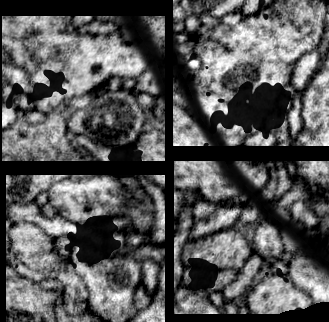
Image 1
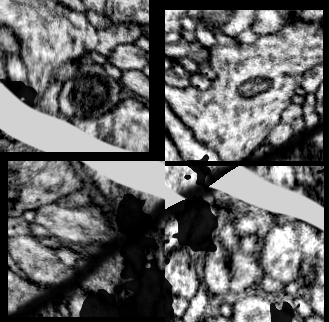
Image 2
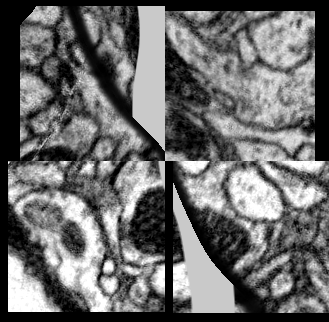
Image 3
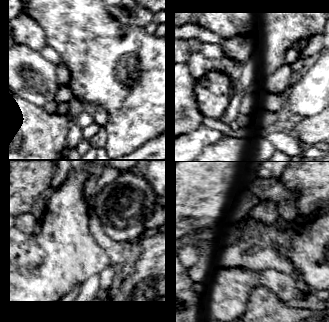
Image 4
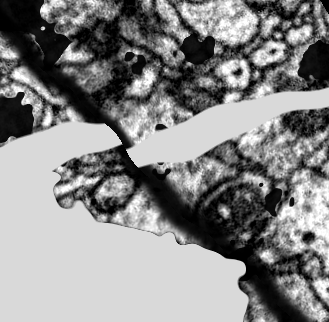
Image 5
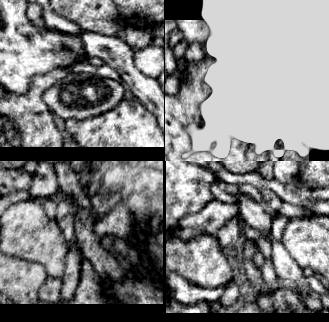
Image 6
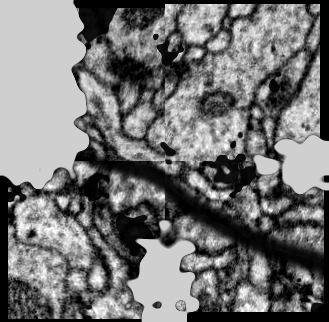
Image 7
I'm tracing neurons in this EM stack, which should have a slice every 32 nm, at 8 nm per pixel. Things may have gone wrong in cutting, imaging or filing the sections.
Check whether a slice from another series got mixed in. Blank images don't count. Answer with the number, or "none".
3

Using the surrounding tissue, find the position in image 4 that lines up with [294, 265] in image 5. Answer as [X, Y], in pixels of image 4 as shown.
[37, 213]

